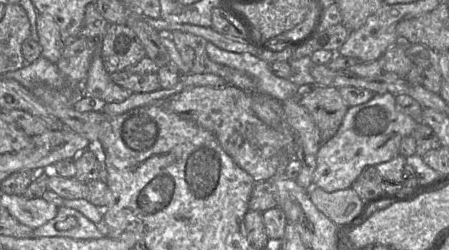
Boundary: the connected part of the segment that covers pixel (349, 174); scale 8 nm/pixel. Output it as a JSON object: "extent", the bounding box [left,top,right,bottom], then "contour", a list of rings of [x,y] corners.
{"extent":[313,93,418,192],"contour":[[[391,93],[376,94],[367,103],[349,107],[337,133],[322,143],[317,152],[313,187],[326,192],[351,188],[365,167],[396,157],[402,138],[411,135],[417,124],[418,121],[398,110]]]}

